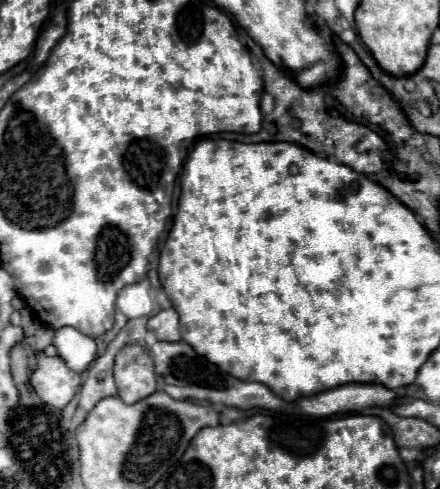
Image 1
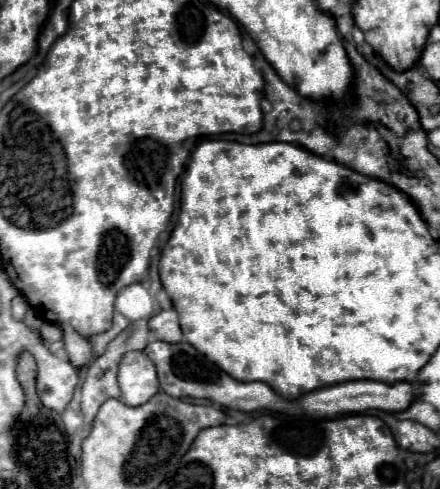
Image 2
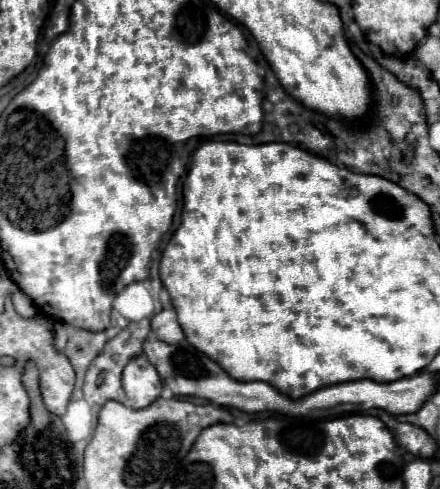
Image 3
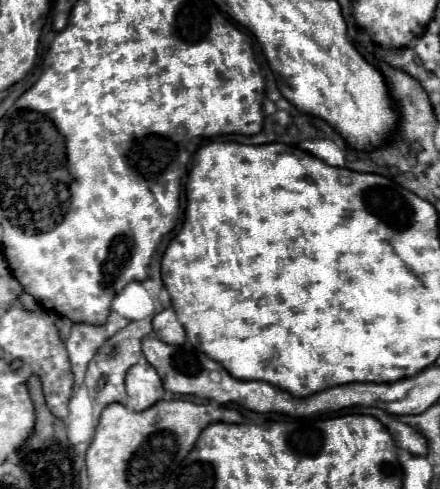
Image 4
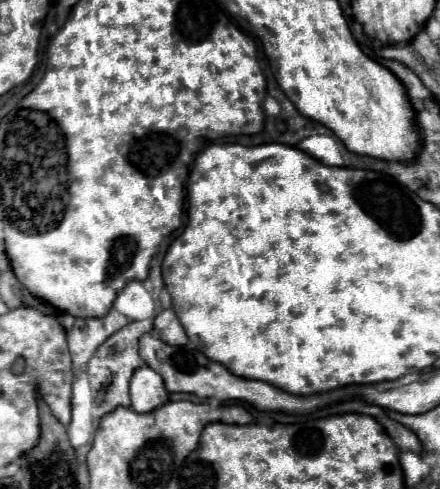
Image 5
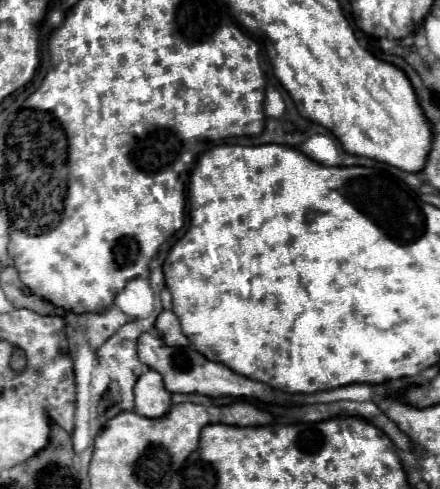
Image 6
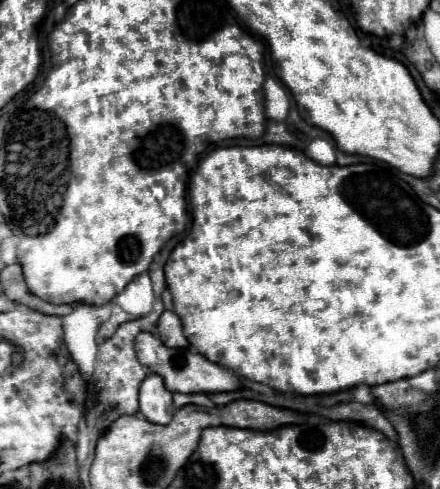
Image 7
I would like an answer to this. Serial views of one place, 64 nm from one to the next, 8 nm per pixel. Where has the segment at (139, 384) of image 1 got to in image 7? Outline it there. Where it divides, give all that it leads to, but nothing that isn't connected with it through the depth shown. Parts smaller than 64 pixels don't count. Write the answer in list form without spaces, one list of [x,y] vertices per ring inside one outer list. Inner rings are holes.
[[[150,374],[140,386],[140,412],[154,424],[170,424],[176,412],[172,392],[156,374]]]

